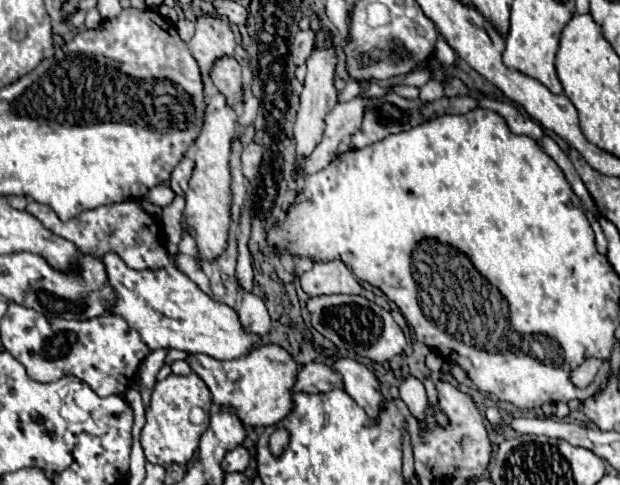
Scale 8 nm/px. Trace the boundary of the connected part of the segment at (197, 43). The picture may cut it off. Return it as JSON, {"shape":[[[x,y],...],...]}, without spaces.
{"shape":[[[202,16],[196,20],[196,34],[188,42],[188,50],[200,66],[202,80],[206,80],[206,76],[210,74],[214,60],[234,54],[234,46],[236,40],[228,20],[210,16]]]}

